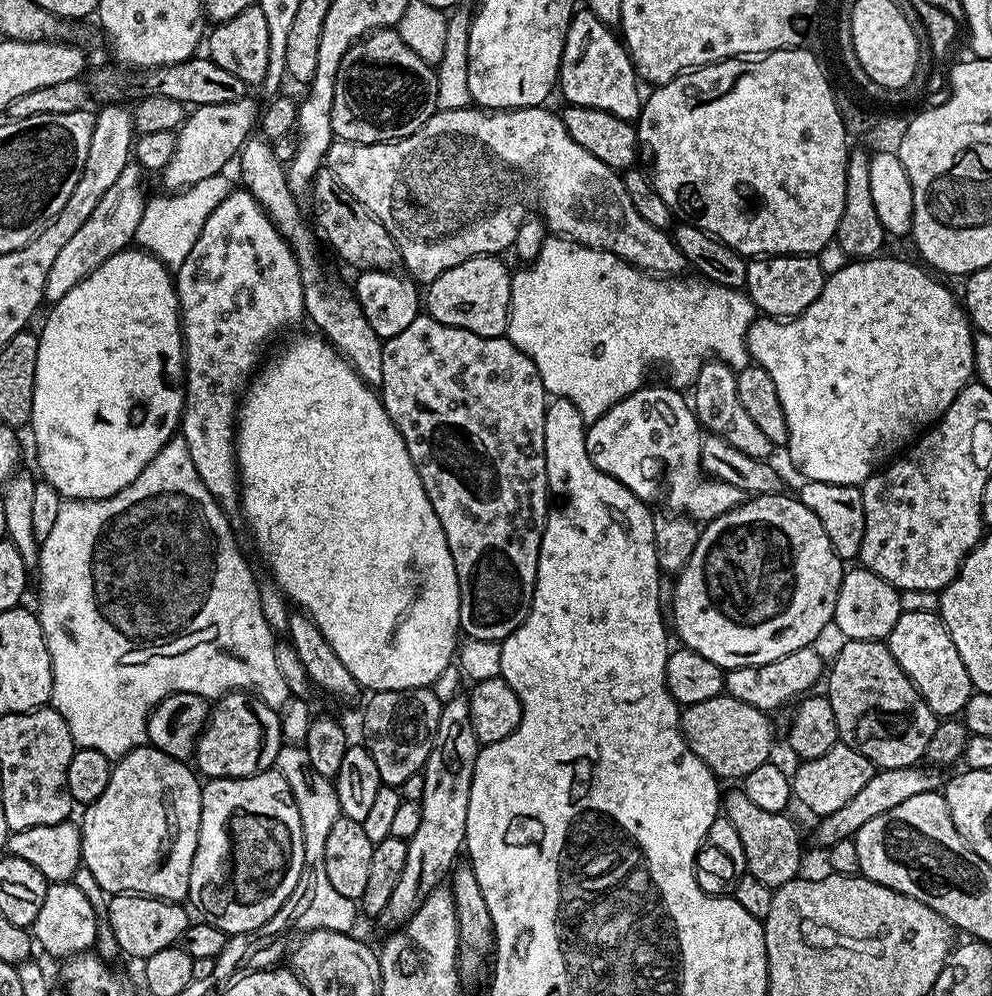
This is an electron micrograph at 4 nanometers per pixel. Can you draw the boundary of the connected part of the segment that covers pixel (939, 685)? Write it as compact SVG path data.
M902 612L898 622L894 623L886 639L894 662L914 682L918 694L930 706L937 718L956 718L963 713L968 699L974 695L970 674L966 674L966 665L950 638L950 630L935 612Z

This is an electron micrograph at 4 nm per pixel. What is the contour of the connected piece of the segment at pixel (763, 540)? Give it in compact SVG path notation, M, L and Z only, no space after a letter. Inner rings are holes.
M769 494L745 499L734 510L730 510L721 516L715 516L701 527L698 546L694 546L694 554L686 562L686 566L675 577L676 589L672 592L672 616L670 612L670 624L674 629L681 645L698 654L702 658L710 658L710 662L717 664L719 668L741 668L742 666L762 666L766 662L774 662L774 658L786 658L786 654L794 654L794 650L815 645L816 639L824 632L824 627L833 623L835 614L835 599L838 598L839 586L843 582L845 565L840 555L830 546L830 538L826 538L826 530L822 530L822 522L806 510L806 506L795 495Z

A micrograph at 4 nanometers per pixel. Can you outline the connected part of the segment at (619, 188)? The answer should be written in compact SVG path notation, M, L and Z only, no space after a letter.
M469 106L462 109L438 110L417 132L387 144L359 144L336 138L329 148L326 167L334 173L338 182L342 182L342 186L346 186L346 190L350 190L350 194L354 194L354 198L358 198L358 202L362 202L362 206L366 206L366 210L370 210L370 214L374 214L374 218L378 218L378 222L382 222L382 226L386 226L390 238L394 238L400 251L400 264L403 271L420 286L432 284L434 278L438 278L438 274L450 270L450 266L458 266L458 262L466 262L475 256L504 254L504 251L507 253L514 242L514 234L518 234L518 226L522 226L524 219L533 210L544 221L549 233L562 236L565 240L572 240L576 244L585 244L588 248L612 252L642 272L655 274L661 278L679 277L683 273L680 271L688 268L688 263L678 250L675 239L665 229L650 226L650 222L646 222L646 218L642 218L642 214L634 210L634 202L630 202L630 194L626 194L621 173L617 169L606 166L606 162L598 162L598 158L594 158L590 150L582 150L582 146L578 146L578 142L574 142L574 138L566 134L563 119L557 113L555 116L546 109L547 107L537 106L511 110L485 110L479 106Z

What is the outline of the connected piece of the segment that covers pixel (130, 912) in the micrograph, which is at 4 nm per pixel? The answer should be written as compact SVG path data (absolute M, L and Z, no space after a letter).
M121 892L113 895L108 904L109 924L113 928L120 951L124 956L133 956L137 962L147 960L150 954L158 954L158 950L179 945L182 934L190 923L189 909L175 900L159 900L156 896Z

